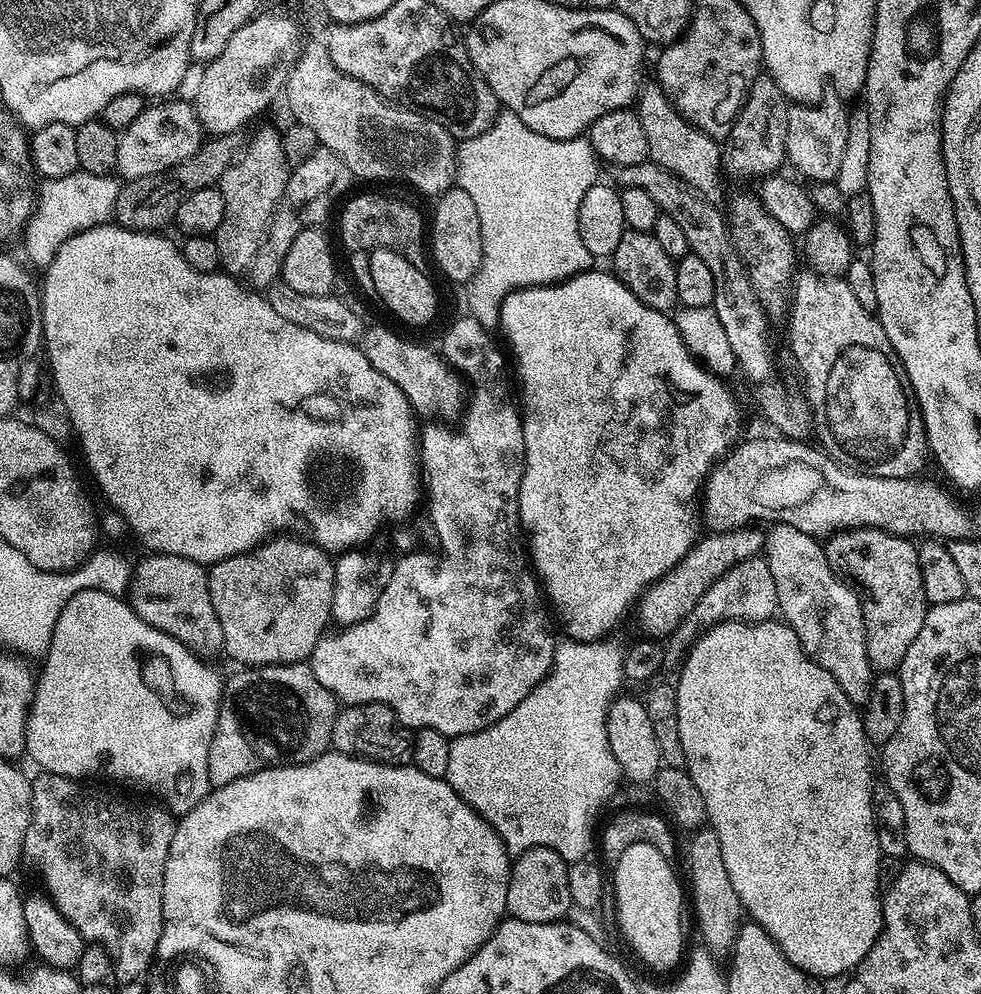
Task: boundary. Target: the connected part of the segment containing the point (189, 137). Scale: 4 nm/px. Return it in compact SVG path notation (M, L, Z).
M152 102L141 108L138 118L134 118L134 122L130 122L130 126L123 128L117 135L116 162L121 169L137 168L135 171L140 174L156 174L171 169L177 162L200 151L202 130L196 122L191 105L186 102L164 103L168 102Z

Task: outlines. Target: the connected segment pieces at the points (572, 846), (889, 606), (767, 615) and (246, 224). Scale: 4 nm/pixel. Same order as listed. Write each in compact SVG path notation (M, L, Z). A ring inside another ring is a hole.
M564 638L561 644L559 641L555 645L554 663L551 672L543 680L538 681L506 715L486 728L479 728L476 732L467 732L463 736L457 736L449 743L448 774L446 777L448 785L500 833L508 846L509 853L519 854L530 847L544 845L557 851L567 862L583 860L591 853L588 851L594 848L592 827L596 824L596 815L599 814L600 807L615 794L616 787L622 784L622 773L618 766L618 758L614 758L614 750L610 750L604 719L608 716L608 705L617 695L616 687L624 679L624 652L621 648L619 649L614 644L606 644L601 639L585 642ZM536 778L543 778L542 784L536 784Z
M850 528L846 532L837 532L827 537L824 544L824 553L832 571L847 577L862 597L864 653L867 654L873 669L880 674L892 674L899 669L901 662L906 658L906 650L910 650L910 642L918 638L918 630L922 630L930 607L924 598L918 548L912 543L911 539L896 536L893 532L884 532L881 528Z
M764 558L743 560L730 570L726 570L726 574L722 574L708 587L706 594L702 594L702 598L698 598L694 610L690 610L690 614L686 614L683 622L672 631L671 636L667 637L664 649L664 668L679 669L696 639L716 624L725 624L731 620L763 622L773 619L778 612L778 594L774 586L775 577L767 559Z
M276 135L254 137L249 142L244 157L236 161L233 159L221 174L218 191L224 199L224 216L215 230L214 239L225 273L240 274L251 265L266 235L272 213L284 197L289 171L290 165L284 158L284 145L281 137Z

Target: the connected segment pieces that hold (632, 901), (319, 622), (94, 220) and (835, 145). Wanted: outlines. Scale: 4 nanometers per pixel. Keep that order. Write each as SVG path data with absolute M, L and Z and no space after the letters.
M635 844L616 861L616 916L620 919L620 932L644 964L656 972L672 968L685 955L684 924L680 915L686 908L686 892L680 889L680 880L672 869L673 861L658 854L654 846Z
M272 538L250 552L211 565L207 569L208 593L218 633L224 639L225 654L237 660L240 666L299 664L307 661L316 643L322 639L324 620L326 624L330 616L333 567L333 561L323 551L300 538Z
M79 170L62 178L45 179L43 183L39 185L31 215L22 228L24 252L29 260L27 263L37 264L40 270L47 269L48 263L70 237L91 228L99 228L113 219L116 199L122 187L121 181L116 181L112 176L99 176Z
M828 103L792 106L788 109L784 155L787 163L789 165L792 163L805 176L803 177L805 181L835 181L838 166L842 166L842 150L846 150L849 113L843 112L836 104Z

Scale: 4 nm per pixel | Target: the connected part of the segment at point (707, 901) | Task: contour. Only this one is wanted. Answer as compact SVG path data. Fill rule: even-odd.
M700 830L692 840L692 849L688 852L688 864L692 867L692 892L690 888L690 904L696 907L696 924L700 927L700 936L709 944L713 953L727 953L736 942L742 923L742 909L738 894L734 894L734 886L730 886L730 874L726 874L726 862L722 862L722 846L718 846L718 838L711 830Z

